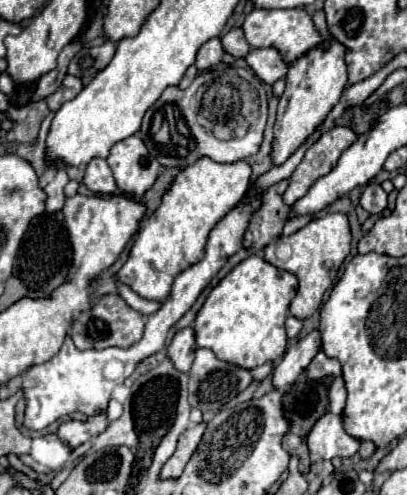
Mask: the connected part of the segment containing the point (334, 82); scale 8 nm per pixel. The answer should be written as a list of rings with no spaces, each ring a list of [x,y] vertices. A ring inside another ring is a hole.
[[[331,38],[329,50],[309,50],[305,58],[299,58],[285,76],[285,92],[279,98],[277,120],[273,126],[273,146],[271,162],[273,166],[283,164],[305,140],[321,126],[331,108],[339,102],[341,92],[347,84],[347,66],[345,66],[345,46]]]

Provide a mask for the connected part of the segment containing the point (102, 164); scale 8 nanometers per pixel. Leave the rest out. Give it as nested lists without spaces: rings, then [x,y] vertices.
[[[93,158],[87,164],[83,184],[91,192],[97,192],[97,194],[115,194],[117,192],[117,184],[113,180],[111,168],[109,168],[109,164],[103,158]]]

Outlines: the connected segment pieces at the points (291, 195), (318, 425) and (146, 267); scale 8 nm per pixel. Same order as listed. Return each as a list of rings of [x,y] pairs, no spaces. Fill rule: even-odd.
[[[335,126],[327,132],[323,132],[315,144],[311,144],[301,160],[301,164],[295,168],[293,176],[289,178],[289,188],[283,194],[283,200],[287,206],[291,206],[295,200],[303,198],[307,190],[313,186],[313,182],[319,176],[325,176],[339,160],[339,156],[357,140],[357,134],[351,128]]]
[[[327,412],[315,422],[313,430],[309,432],[307,446],[309,452],[317,458],[351,458],[359,450],[359,440],[345,434],[341,416]]]
[[[199,158],[195,164],[181,168],[169,190],[161,196],[159,208],[143,222],[125,264],[117,272],[119,280],[141,298],[155,302],[167,300],[175,276],[203,258],[209,232],[237,206],[249,182],[251,166],[245,160],[221,164],[211,158]]]

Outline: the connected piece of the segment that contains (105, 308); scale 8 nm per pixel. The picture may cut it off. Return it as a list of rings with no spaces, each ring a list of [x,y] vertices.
[[[105,294],[101,296],[89,310],[81,312],[71,324],[71,338],[77,348],[109,348],[109,346],[131,346],[141,340],[143,336],[143,314],[129,308],[127,302],[119,294]]]

